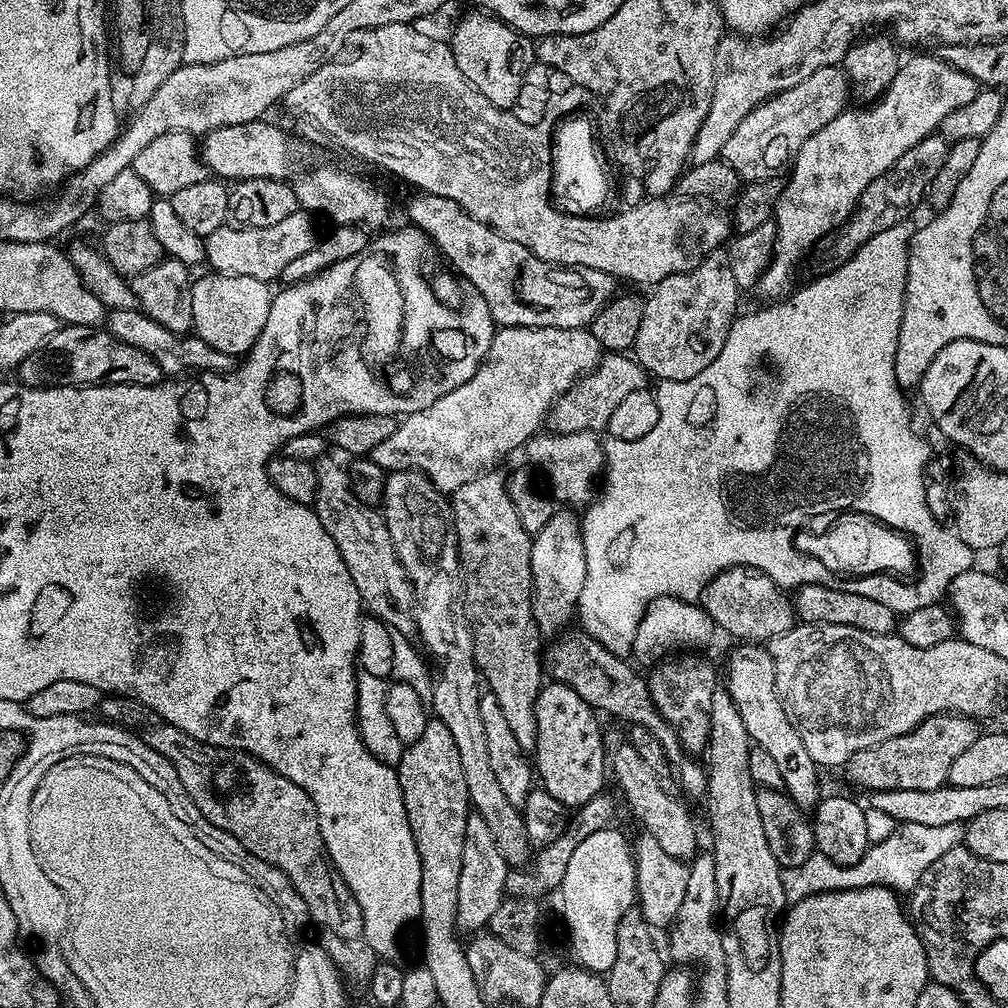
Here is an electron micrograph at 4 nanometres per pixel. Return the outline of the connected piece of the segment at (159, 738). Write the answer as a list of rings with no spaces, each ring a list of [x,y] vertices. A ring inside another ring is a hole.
[[[161,722],[153,728],[143,729],[142,735],[144,741],[154,746],[154,750],[158,750],[158,754],[170,758],[174,770],[178,770],[178,778],[186,794],[192,799],[192,805],[205,818],[223,832],[229,832],[231,836],[238,838],[238,842],[242,842],[242,846],[246,846],[250,854],[262,858],[262,862],[270,862],[270,866],[278,866],[278,870],[282,870],[282,874],[290,878],[294,890],[298,890],[298,894],[302,894],[302,902],[306,902],[307,919],[311,923],[313,920],[317,930],[320,931],[318,937],[320,947],[332,959],[332,965],[341,977],[349,985],[350,983],[368,985],[374,974],[374,966],[378,963],[378,957],[370,942],[366,942],[362,910],[328,856],[320,833],[318,810],[314,810],[310,794],[306,794],[302,786],[290,782],[290,778],[275,772],[268,764],[255,760],[248,752],[204,744],[198,738],[190,738],[190,734],[186,734],[181,728],[175,728],[172,724]]]

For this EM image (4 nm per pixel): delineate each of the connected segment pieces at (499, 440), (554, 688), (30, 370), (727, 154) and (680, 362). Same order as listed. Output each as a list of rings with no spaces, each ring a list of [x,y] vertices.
[[[497,327],[490,350],[476,373],[462,382],[462,386],[450,390],[450,394],[438,398],[438,402],[430,402],[426,410],[407,413],[397,423],[394,434],[372,448],[370,459],[378,462],[378,466],[382,466],[387,473],[420,472],[437,490],[451,494],[481,472],[495,469],[499,465],[496,463],[507,452],[515,448],[523,449],[541,431],[548,411],[557,398],[570,390],[580,377],[592,371],[601,359],[600,343],[588,328]]]
[[[548,682],[541,687],[536,705],[534,706],[534,718],[538,724],[538,738],[534,753],[534,768],[538,773],[538,780],[545,791],[549,792],[565,809],[575,810],[580,808],[590,798],[601,795],[606,778],[606,749],[602,727],[596,721],[597,713],[581,698],[568,684]]]
[[[74,324],[61,327],[34,354],[26,354],[14,376],[27,388],[83,388],[106,383],[150,386],[162,380],[158,362],[150,354],[142,354],[138,346],[122,342],[103,327]]]
[[[822,66],[810,74],[806,82],[798,82],[790,90],[759,104],[746,118],[738,122],[738,130],[730,134],[722,153],[722,159],[740,175],[741,181],[762,180],[777,175],[780,167],[787,165],[804,145],[806,138],[818,134],[826,122],[834,122],[850,101],[848,74],[840,66]]]
[[[711,252],[694,270],[670,274],[647,293],[642,310],[642,326],[634,345],[634,359],[649,377],[661,380],[685,380],[702,374],[726,346],[732,321],[738,315],[736,303],[742,290],[734,282],[728,253]]]

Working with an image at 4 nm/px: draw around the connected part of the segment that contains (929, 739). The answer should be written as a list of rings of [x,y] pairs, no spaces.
[[[941,714],[926,718],[912,732],[898,738],[886,738],[866,750],[858,750],[842,765],[852,784],[868,788],[869,793],[886,790],[934,790],[948,783],[950,766],[958,754],[978,735],[977,721],[961,714]]]

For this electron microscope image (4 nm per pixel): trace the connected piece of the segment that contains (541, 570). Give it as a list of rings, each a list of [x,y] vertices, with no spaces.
[[[572,510],[553,511],[550,522],[532,536],[532,623],[541,633],[559,634],[573,623],[572,615],[581,607],[586,586],[586,550],[582,520]]]

